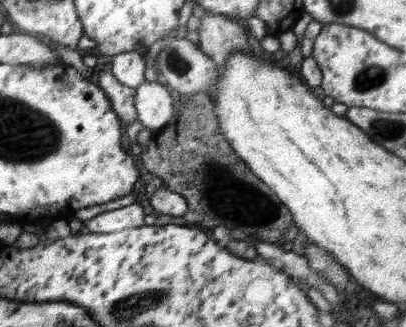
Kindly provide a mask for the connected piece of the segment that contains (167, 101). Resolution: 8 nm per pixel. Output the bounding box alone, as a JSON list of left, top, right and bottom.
[134,81,176,130]

